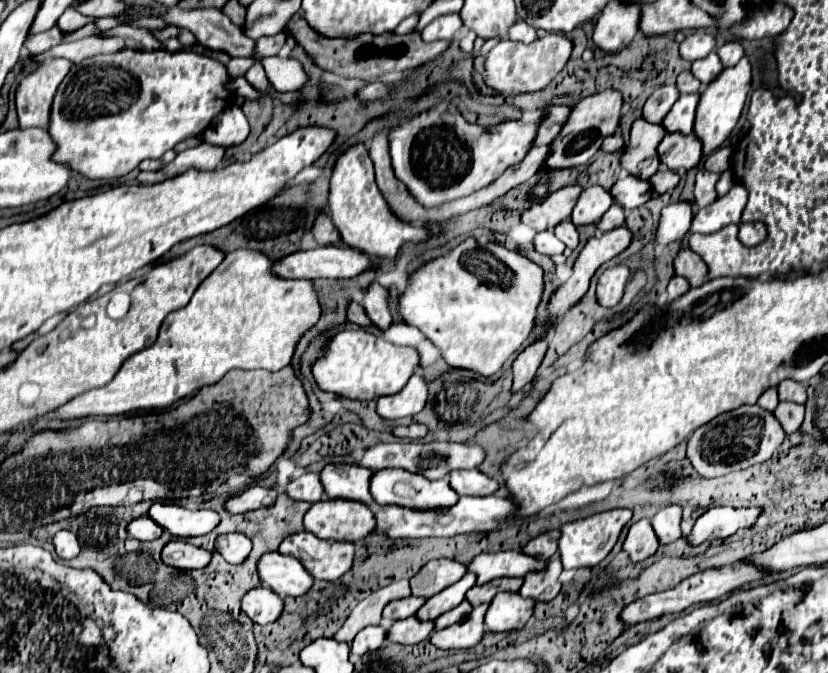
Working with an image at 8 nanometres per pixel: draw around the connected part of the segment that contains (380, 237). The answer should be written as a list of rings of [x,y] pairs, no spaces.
[[[357,144],[357,146],[349,148],[343,156],[339,156],[333,176],[331,176],[329,208],[331,208],[331,220],[337,226],[337,230],[341,232],[341,240],[347,246],[359,248],[377,258],[393,260],[403,244],[407,244],[407,242],[421,244],[433,236],[433,232],[429,228],[403,222],[391,212],[391,208],[387,206],[385,198],[381,196],[381,192],[375,184],[373,162],[363,144]]]

